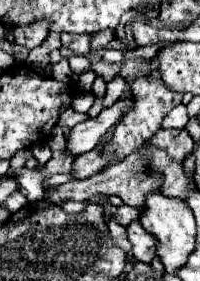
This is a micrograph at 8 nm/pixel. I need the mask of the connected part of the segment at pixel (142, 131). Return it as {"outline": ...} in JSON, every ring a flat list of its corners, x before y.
{"outline":[[153,71,153,75,149,77,139,77,131,83,131,93,135,95,135,107,131,107,123,119,117,123,115,131,113,131,113,139,109,141,109,145,105,145,103,149,95,147,93,151,85,153,85,155,77,155,75,163,73,163,73,171,75,171,75,177,77,179,87,179,91,175,95,175,99,169,107,167,109,163,117,163,117,161,123,161,129,153,137,151,149,137,153,137,159,129,161,129,161,121,163,117,175,107,181,103,181,97,183,93,175,93,175,91,169,91,165,89,163,81,161,81,161,75,159,71]]}

